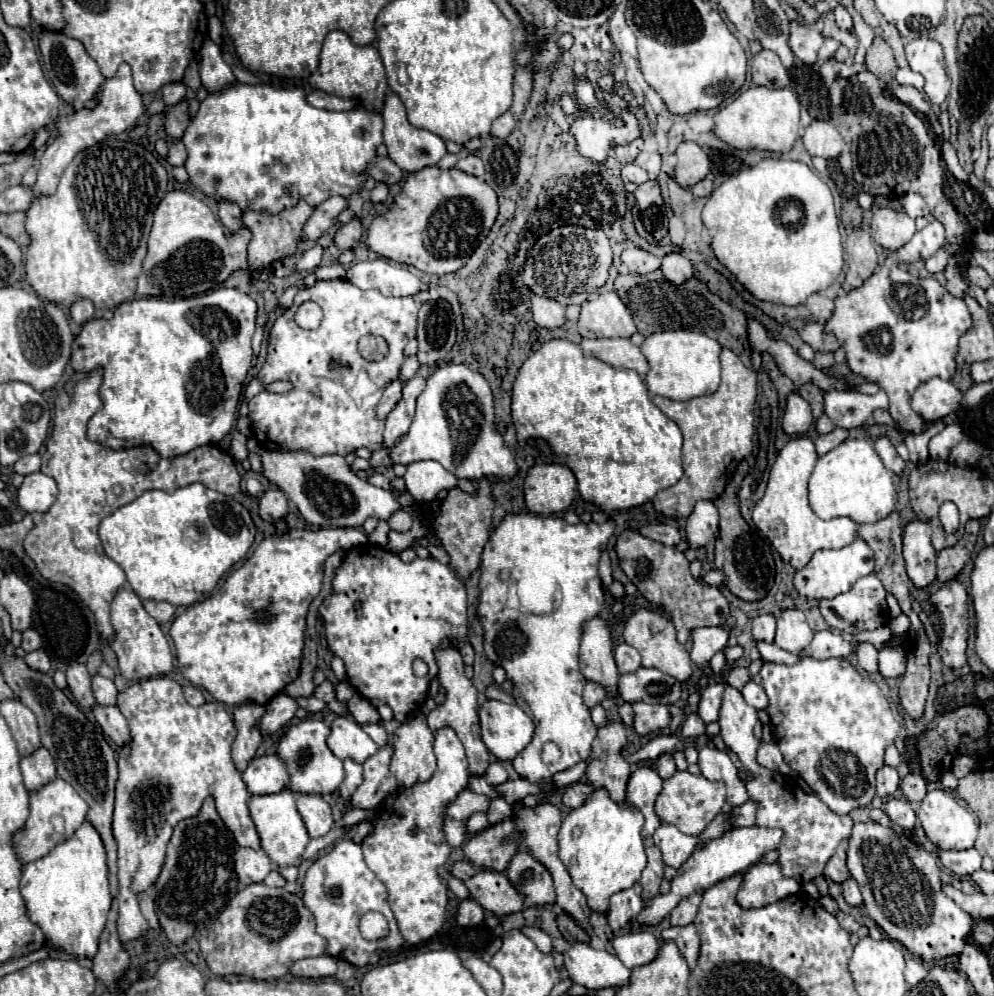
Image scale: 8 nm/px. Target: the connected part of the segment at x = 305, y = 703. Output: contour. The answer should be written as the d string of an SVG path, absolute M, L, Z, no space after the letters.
M316 697L298 699L298 705L300 705L300 707L304 707L304 709L308 709L310 713L318 713L318 711L322 711L322 709L326 709L326 707L328 707L324 701L320 701L320 699L316 699Z

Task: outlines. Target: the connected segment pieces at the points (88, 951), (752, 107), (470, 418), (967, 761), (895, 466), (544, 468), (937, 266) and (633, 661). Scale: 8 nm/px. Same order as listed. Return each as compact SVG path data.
M86 821L70 839L56 845L48 855L24 865L20 895L26 905L28 919L38 925L46 941L68 955L94 959L98 937L106 925L110 911L108 865L106 851L96 829Z
M752 85L714 115L714 135L736 149L760 149L788 153L800 129L800 103L790 89L766 89Z
M442 365L428 377L426 389L416 399L416 417L408 433L390 449L392 465L410 465L424 459L434 459L456 477L466 479L508 479L516 475L514 457L496 431L492 389L478 371L466 365Z
M960 755L960 757L956 757L954 759L954 763L952 763L952 773L960 779L960 777L964 777L964 775L968 775L970 771L974 771L976 769L976 761L970 757L970 755Z
M878 437L876 443L876 453L880 455L882 463L886 469L890 469L894 475L902 475L904 469L906 469L906 463L902 461L902 457L896 453L896 447L892 445L892 441L888 437Z
M544 463L528 469L524 479L524 501L538 515L564 513L576 495L576 477L564 465Z
M940 249L936 255L932 255L930 259L926 259L926 269L930 273L940 273L940 271L944 271L946 261L948 261L948 253L944 249Z
M628 643L616 645L614 659L616 659L616 665L618 665L620 675L632 673L632 671L636 671L640 667L640 653L632 645L628 645Z

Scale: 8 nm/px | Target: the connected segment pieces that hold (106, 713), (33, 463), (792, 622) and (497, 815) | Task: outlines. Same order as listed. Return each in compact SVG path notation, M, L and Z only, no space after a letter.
M96 705L94 717L100 723L104 735L110 737L110 741L116 745L116 749L122 749L124 745L130 743L130 729L128 729L128 723L118 707Z
M34 453L34 455L26 455L26 457L20 457L16 463L14 463L14 473L20 473L20 475L30 475L30 473L36 473L40 471L40 455Z
M788 609L778 617L774 643L780 649L798 655L800 651L806 649L806 645L812 641L812 637L814 637L814 631L806 623L806 617L802 611Z
M498 797L498 799L490 801L490 809L488 809L488 821L490 821L490 825L508 821L508 819L512 819L512 815L514 815L514 811L512 811L512 807L504 799Z

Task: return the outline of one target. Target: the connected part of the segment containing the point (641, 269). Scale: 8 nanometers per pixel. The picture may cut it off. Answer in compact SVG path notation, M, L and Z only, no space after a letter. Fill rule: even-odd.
M638 247L624 249L620 259L628 267L628 271L636 273L636 275L644 275L644 273L656 271L660 267L660 259L658 257L654 257L652 253L644 251L644 249L638 249Z

